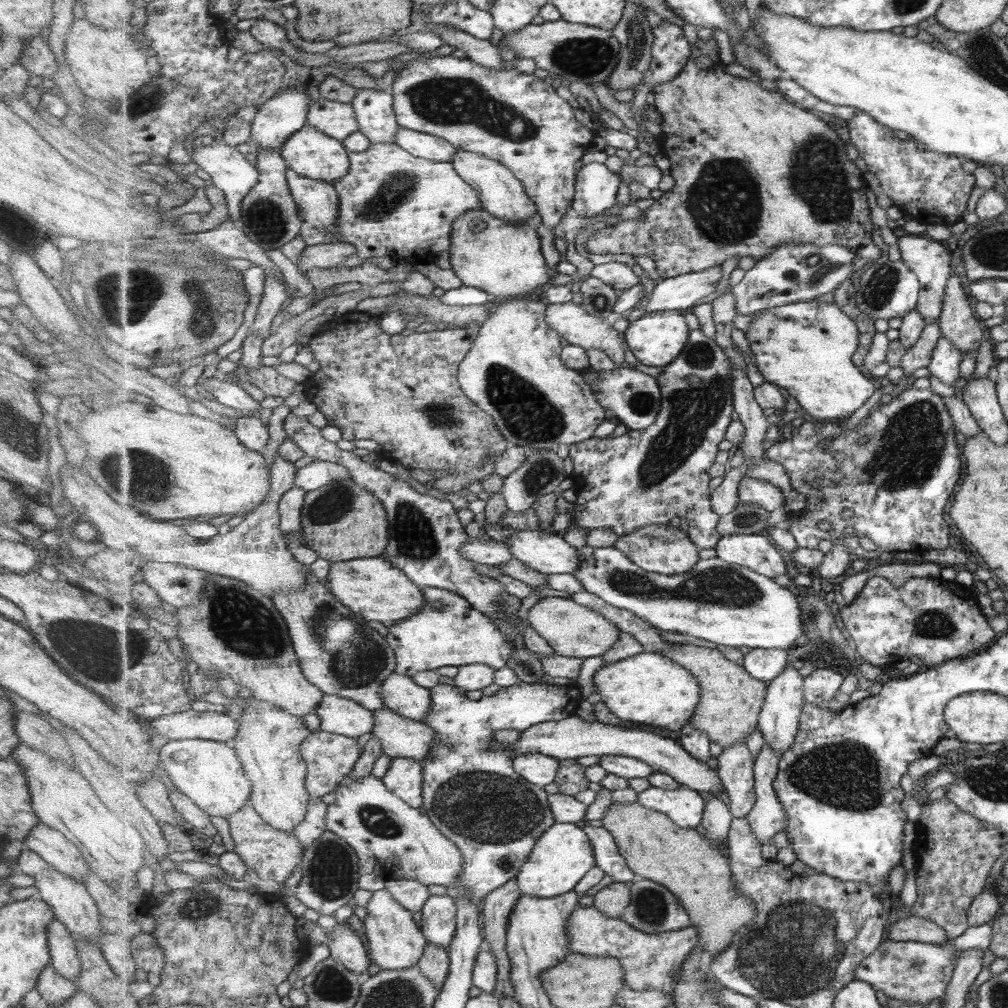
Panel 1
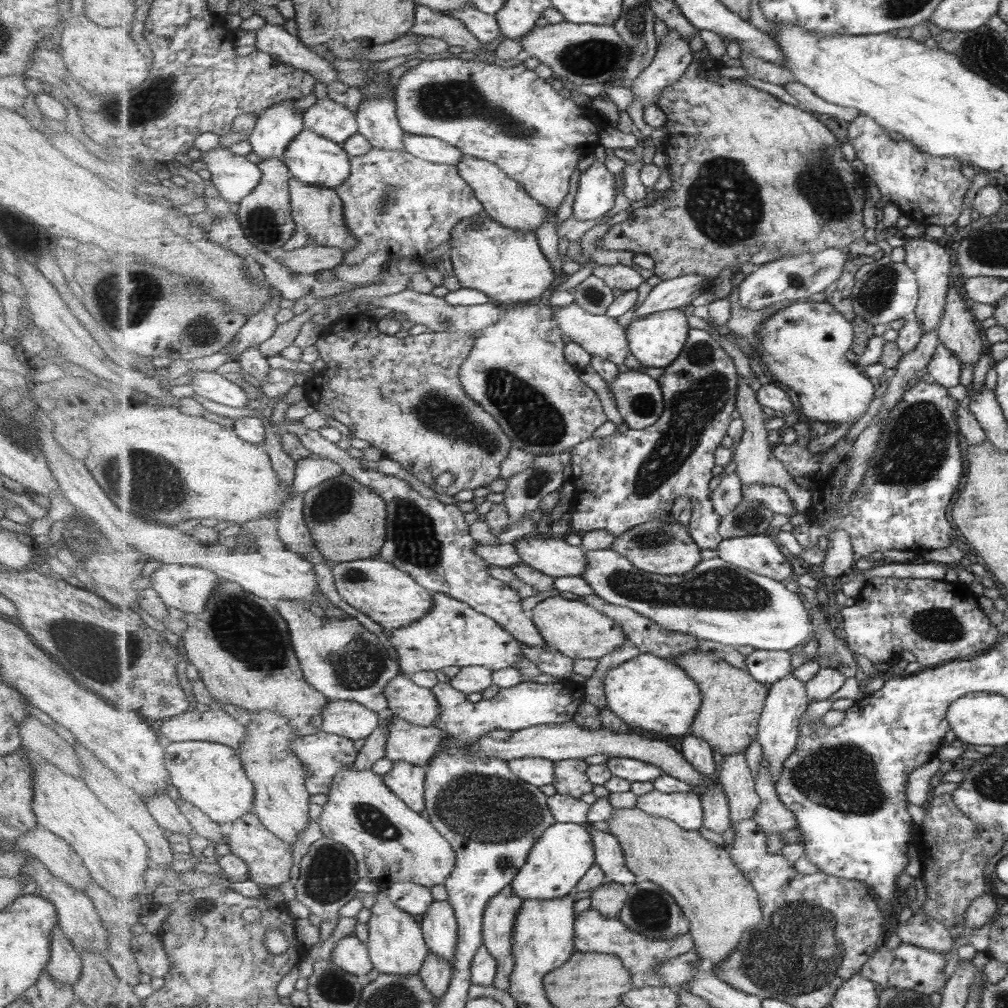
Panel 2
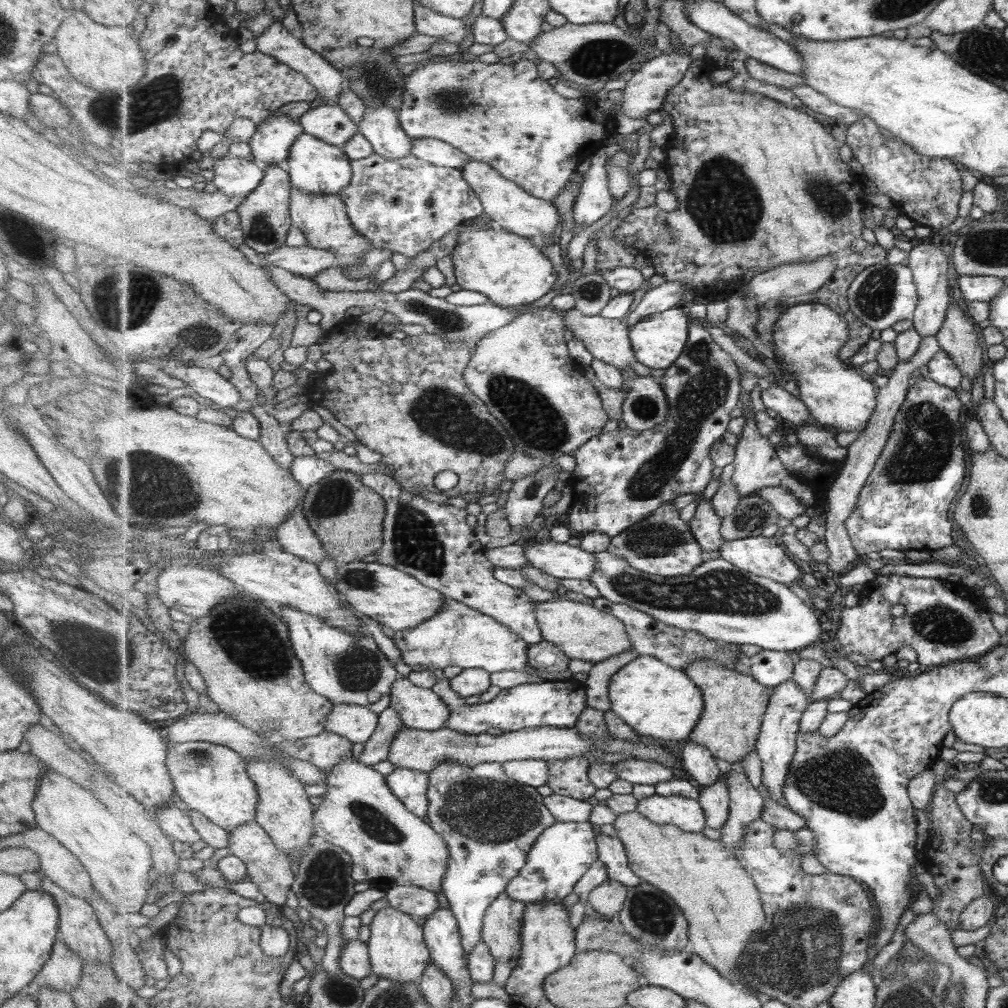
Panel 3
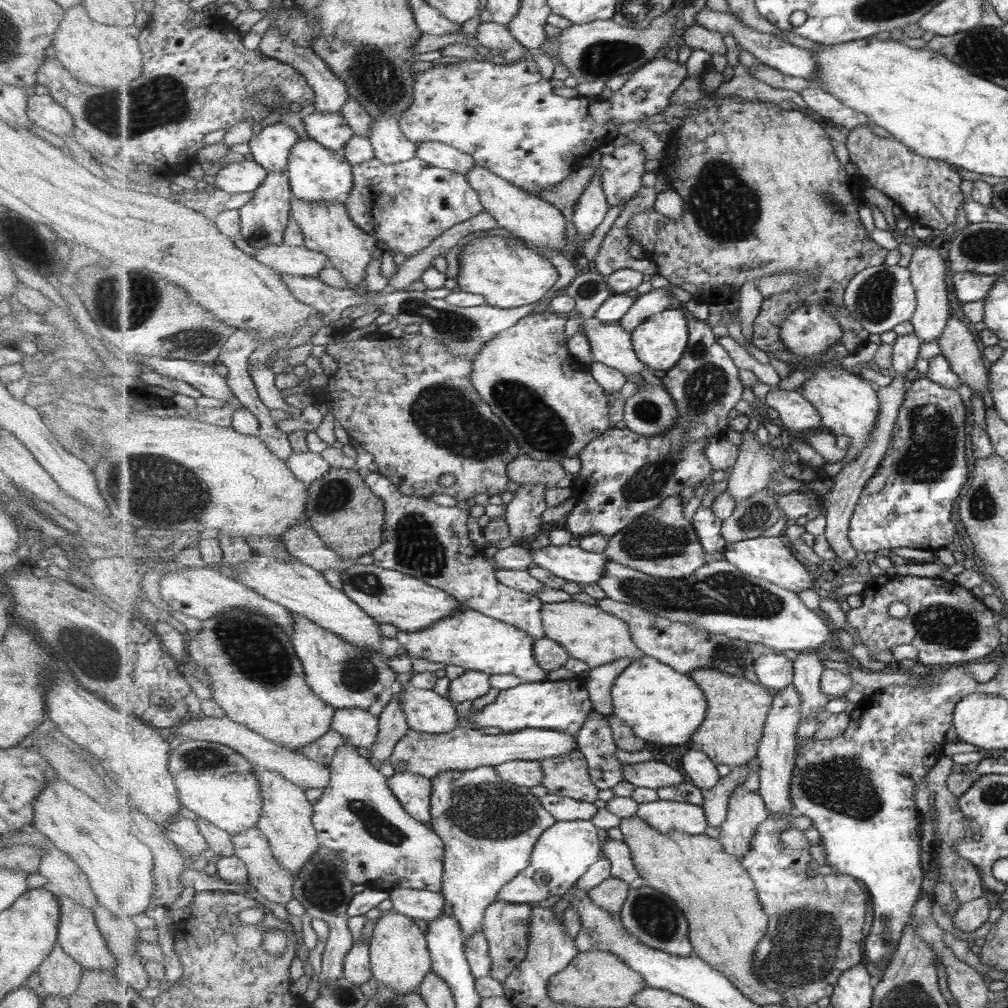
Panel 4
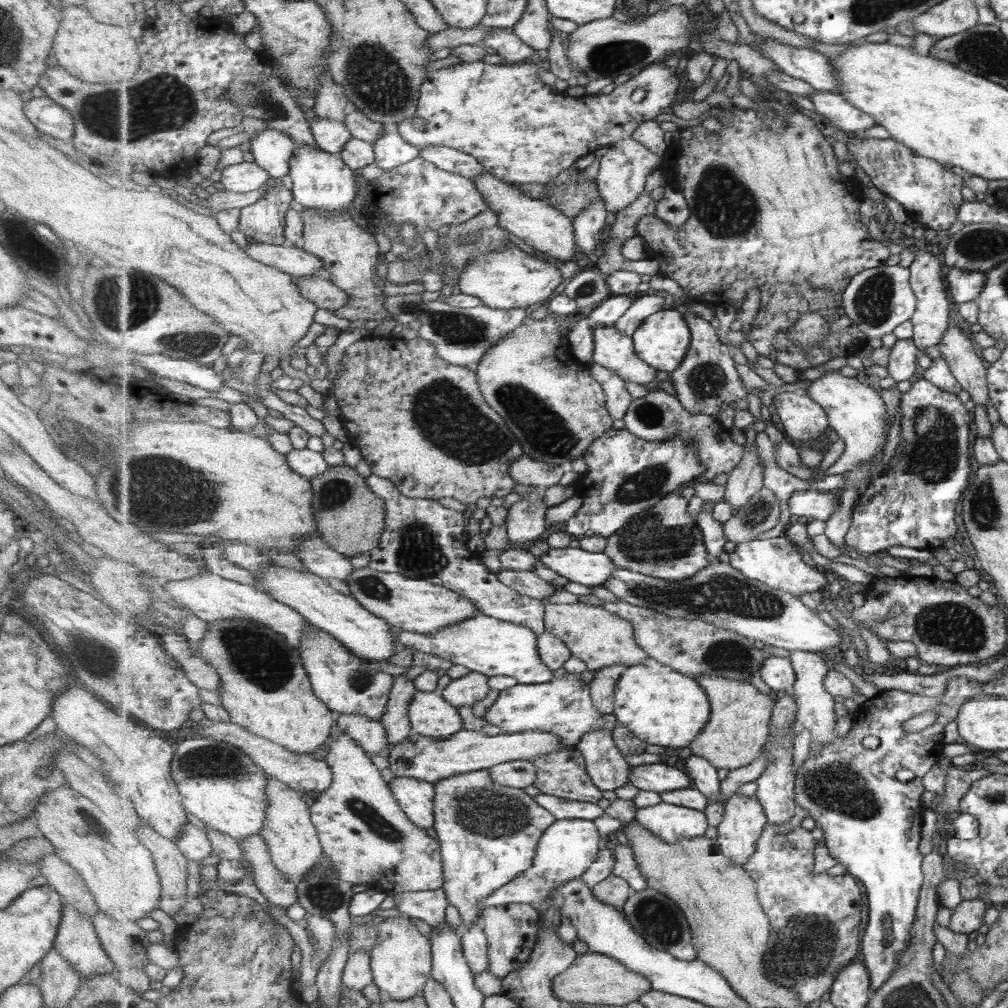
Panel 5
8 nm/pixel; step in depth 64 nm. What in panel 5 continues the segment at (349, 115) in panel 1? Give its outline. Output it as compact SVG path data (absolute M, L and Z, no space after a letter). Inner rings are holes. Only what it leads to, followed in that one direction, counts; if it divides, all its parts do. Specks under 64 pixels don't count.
M315 116L316 120L312 124L312 135L317 145L326 152L338 155L353 138L351 130L347 129L344 123L328 120Z

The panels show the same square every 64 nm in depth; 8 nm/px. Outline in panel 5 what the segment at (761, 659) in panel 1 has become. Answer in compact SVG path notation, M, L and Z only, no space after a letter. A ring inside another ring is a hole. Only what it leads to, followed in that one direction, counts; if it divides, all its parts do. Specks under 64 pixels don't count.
M769 655L765 658L759 674L775 696L787 694L795 686L796 672L790 657Z

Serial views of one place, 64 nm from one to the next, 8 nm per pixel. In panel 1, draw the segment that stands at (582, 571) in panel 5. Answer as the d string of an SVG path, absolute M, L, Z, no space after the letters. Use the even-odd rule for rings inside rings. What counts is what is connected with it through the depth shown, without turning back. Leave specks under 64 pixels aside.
M519 530L505 543L515 559L545 575L574 574L581 567L580 550L557 532Z

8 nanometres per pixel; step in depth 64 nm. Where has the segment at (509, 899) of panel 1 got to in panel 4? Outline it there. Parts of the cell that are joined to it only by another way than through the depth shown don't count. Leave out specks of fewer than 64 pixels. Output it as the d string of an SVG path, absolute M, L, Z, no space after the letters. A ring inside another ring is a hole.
M496 900L487 908L483 933L490 944L490 956L493 960L492 977L504 983L507 977L525 960L529 952L529 930L531 930L531 912L528 904L513 904L505 900Z

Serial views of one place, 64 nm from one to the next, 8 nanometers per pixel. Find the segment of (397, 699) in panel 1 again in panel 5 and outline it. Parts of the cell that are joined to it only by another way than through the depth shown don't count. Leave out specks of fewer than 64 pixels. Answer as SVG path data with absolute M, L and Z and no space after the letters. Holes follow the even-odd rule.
M419 691L412 699L409 718L413 731L435 740L445 740L463 730L463 718L441 692Z

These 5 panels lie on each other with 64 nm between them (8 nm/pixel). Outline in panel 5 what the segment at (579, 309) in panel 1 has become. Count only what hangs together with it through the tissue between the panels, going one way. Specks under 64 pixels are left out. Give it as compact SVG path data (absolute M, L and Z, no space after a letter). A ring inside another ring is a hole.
M598 325L593 328L593 335L594 363L613 370L626 382L634 382L647 388L653 387L657 370L636 354L634 340L628 333L621 332L615 326Z

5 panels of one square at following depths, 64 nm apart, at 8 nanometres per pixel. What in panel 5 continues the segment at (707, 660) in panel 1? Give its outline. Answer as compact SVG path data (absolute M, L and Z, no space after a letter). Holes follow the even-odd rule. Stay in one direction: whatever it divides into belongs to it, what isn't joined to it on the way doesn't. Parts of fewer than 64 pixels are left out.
M703 675L697 678L697 682L712 702L712 716L705 730L688 746L691 753L705 756L717 768L728 771L753 764L762 755L765 744L768 744L776 696L763 694L751 682L727 680L721 676Z

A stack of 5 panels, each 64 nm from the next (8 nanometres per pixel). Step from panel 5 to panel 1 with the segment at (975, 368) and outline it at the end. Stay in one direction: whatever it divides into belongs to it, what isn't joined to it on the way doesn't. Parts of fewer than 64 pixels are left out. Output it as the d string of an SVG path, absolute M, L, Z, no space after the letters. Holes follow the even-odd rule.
M955 274L949 279L945 290L939 326L943 336L949 338L965 354L977 353L985 341L981 320L975 318L975 310L963 288L963 282Z

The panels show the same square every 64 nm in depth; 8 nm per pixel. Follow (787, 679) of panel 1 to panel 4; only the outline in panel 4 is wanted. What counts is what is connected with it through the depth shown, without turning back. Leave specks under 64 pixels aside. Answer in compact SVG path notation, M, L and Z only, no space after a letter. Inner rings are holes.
M791 684L775 692L774 702L765 724L765 734L761 738L757 754L761 764L759 794L763 796L770 814L796 813L791 802L791 782L793 782L793 768L797 766L798 728L802 722L802 701L798 691Z

